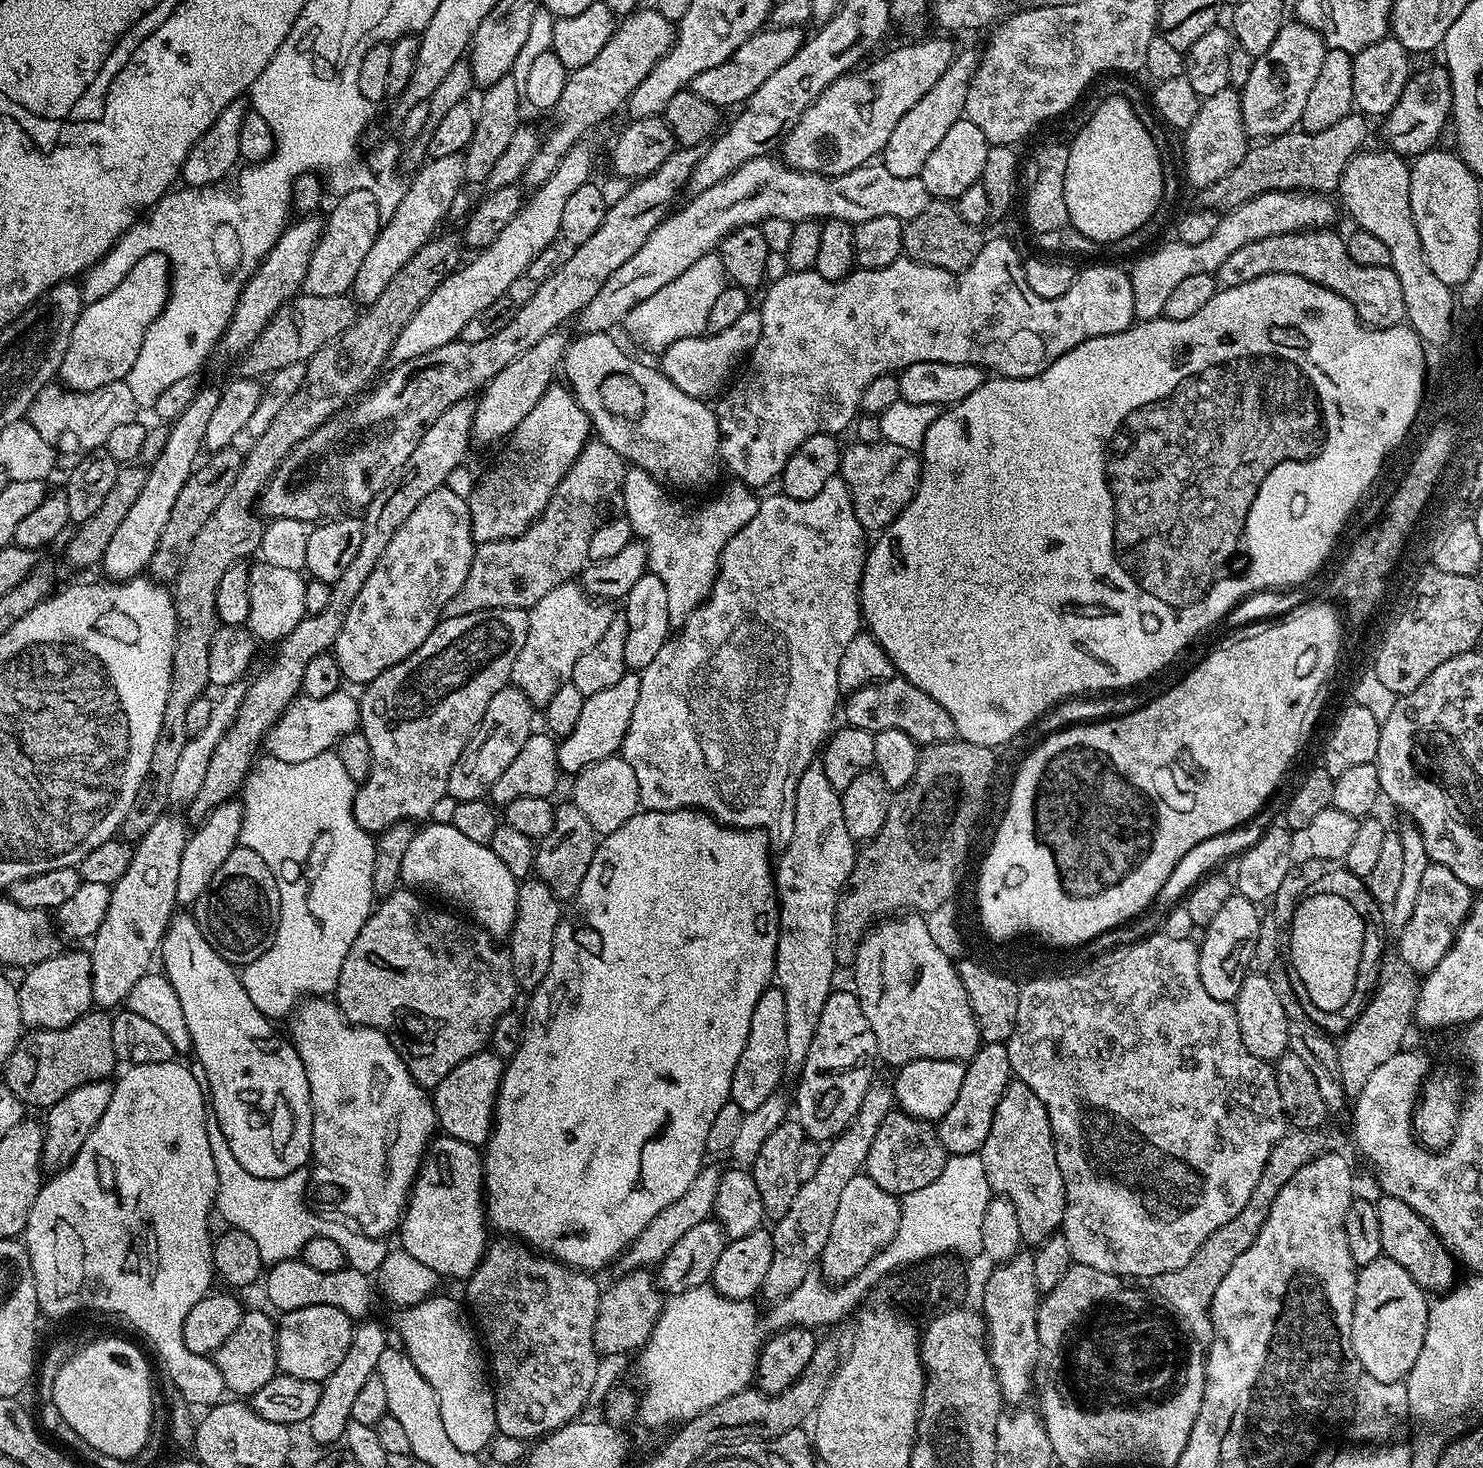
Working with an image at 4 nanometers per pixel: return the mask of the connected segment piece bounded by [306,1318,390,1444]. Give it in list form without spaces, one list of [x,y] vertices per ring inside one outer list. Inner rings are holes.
[[[365,1319],[353,1331],[346,1358],[342,1358],[342,1362],[338,1362],[338,1370],[334,1370],[334,1374],[330,1374],[327,1380],[323,1381],[318,1406],[314,1406],[314,1414],[310,1414],[310,1418],[306,1421],[309,1434],[320,1444],[332,1444],[335,1440],[336,1443],[343,1441],[346,1426],[352,1423],[354,1401],[360,1388],[366,1383],[366,1378],[374,1375],[378,1358],[382,1358],[384,1351],[390,1347],[390,1340],[384,1333],[383,1326],[372,1319]]]

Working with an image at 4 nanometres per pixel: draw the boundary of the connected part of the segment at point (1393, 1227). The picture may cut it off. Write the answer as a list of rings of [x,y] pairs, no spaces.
[[[1381,1195],[1375,1201],[1378,1226],[1382,1230],[1382,1253],[1387,1259],[1398,1262],[1414,1278],[1414,1282],[1432,1294],[1443,1294],[1457,1283],[1457,1261],[1436,1237],[1432,1226],[1420,1217],[1402,1198]]]

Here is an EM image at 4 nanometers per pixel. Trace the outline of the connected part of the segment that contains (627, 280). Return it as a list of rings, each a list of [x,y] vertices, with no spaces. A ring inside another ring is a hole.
[[[771,155],[759,156],[738,166],[734,174],[710,186],[710,190],[702,190],[702,194],[692,196],[685,208],[677,207],[675,211],[665,216],[661,224],[650,234],[650,238],[642,242],[638,254],[634,254],[634,258],[618,266],[618,270],[614,270],[614,274],[606,278],[602,290],[598,290],[598,294],[594,294],[594,298],[590,298],[588,305],[581,310],[578,317],[581,328],[579,331],[585,334],[608,332],[614,329],[612,327],[615,324],[617,327],[623,322],[626,314],[634,310],[634,306],[650,298],[650,294],[658,294],[662,286],[674,282],[674,278],[678,278],[682,270],[690,270],[690,266],[694,266],[694,262],[698,262],[698,258],[702,258],[707,252],[716,252],[721,240],[739,228],[745,228],[751,224],[759,226],[766,218],[786,218],[793,222],[802,220],[820,222],[827,218],[828,220],[847,220],[849,224],[855,226],[863,220],[882,218],[882,214],[890,214],[906,222],[910,218],[918,218],[918,214],[926,210],[930,199],[926,186],[922,186],[919,176],[898,178],[898,174],[890,174],[890,170],[886,170],[883,162],[869,162],[841,176],[823,176],[817,172],[799,172],[797,168],[789,168],[783,159],[772,159]]]

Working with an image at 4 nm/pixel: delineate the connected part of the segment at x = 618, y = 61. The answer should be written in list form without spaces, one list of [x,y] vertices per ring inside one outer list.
[[[644,6],[623,17],[617,23],[610,42],[602,46],[598,58],[594,62],[586,62],[586,66],[569,71],[566,90],[562,90],[562,98],[558,98],[554,109],[556,125],[543,137],[540,152],[530,162],[526,171],[526,180],[532,186],[539,186],[544,179],[556,170],[556,164],[573,148],[581,143],[583,132],[599,126],[608,120],[616,111],[623,109],[628,103],[630,94],[654,70],[654,66],[672,49],[674,39],[673,21],[667,20],[655,7]]]

